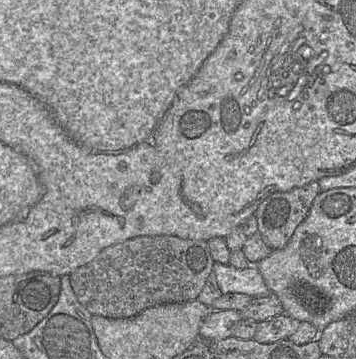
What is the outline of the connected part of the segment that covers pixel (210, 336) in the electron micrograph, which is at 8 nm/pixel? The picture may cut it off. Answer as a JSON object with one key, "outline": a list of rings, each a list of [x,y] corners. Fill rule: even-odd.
{"outline":[[[210,310],[199,329],[200,340],[224,340],[232,337],[243,317],[240,311]]]}

